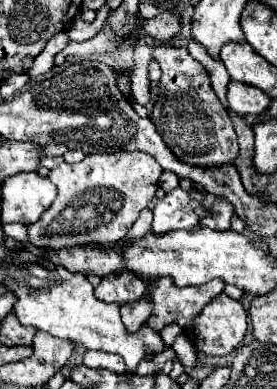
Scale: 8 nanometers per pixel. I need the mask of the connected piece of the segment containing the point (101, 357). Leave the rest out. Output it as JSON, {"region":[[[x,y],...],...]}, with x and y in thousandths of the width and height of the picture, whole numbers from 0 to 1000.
{"region":[[[307,902],[300,933],[307,933],[314,943],[401,949],[401,954],[415,954],[415,959],[444,959],[444,954],[451,954],[451,933],[437,928],[437,918],[422,918],[422,913],[408,913],[408,907],[379,907],[379,902]]]}

